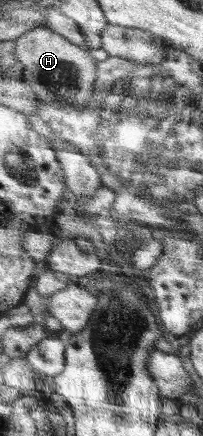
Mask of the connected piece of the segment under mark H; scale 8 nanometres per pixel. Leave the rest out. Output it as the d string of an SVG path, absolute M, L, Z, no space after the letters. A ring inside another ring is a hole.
M51 26L38 27L16 39L16 57L25 66L23 79L37 95L60 108L86 108L96 92L100 78L99 63L86 47L80 47Z

